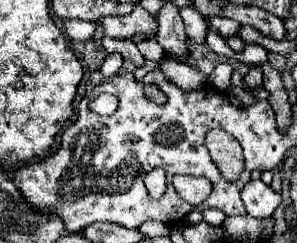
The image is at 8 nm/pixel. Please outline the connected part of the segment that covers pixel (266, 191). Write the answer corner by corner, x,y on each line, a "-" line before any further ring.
261,179
259,181
249,181
243,191
241,191
241,199
245,203
245,209
251,217
257,219
265,219
271,217
273,211
279,207
281,203
281,195
275,193
269,185
265,185

